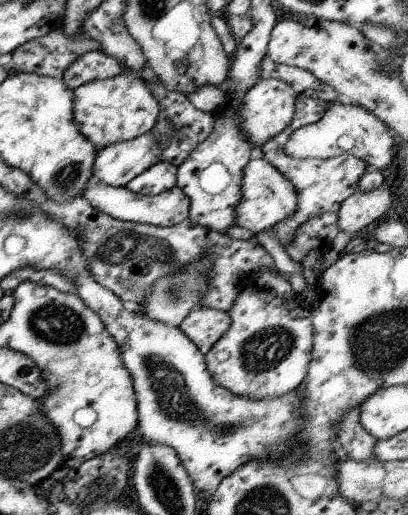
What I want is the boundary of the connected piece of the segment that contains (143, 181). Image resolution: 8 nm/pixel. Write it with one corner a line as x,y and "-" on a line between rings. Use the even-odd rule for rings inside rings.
158,160
128,181
125,188
143,196
155,196
175,186
176,172
177,166

